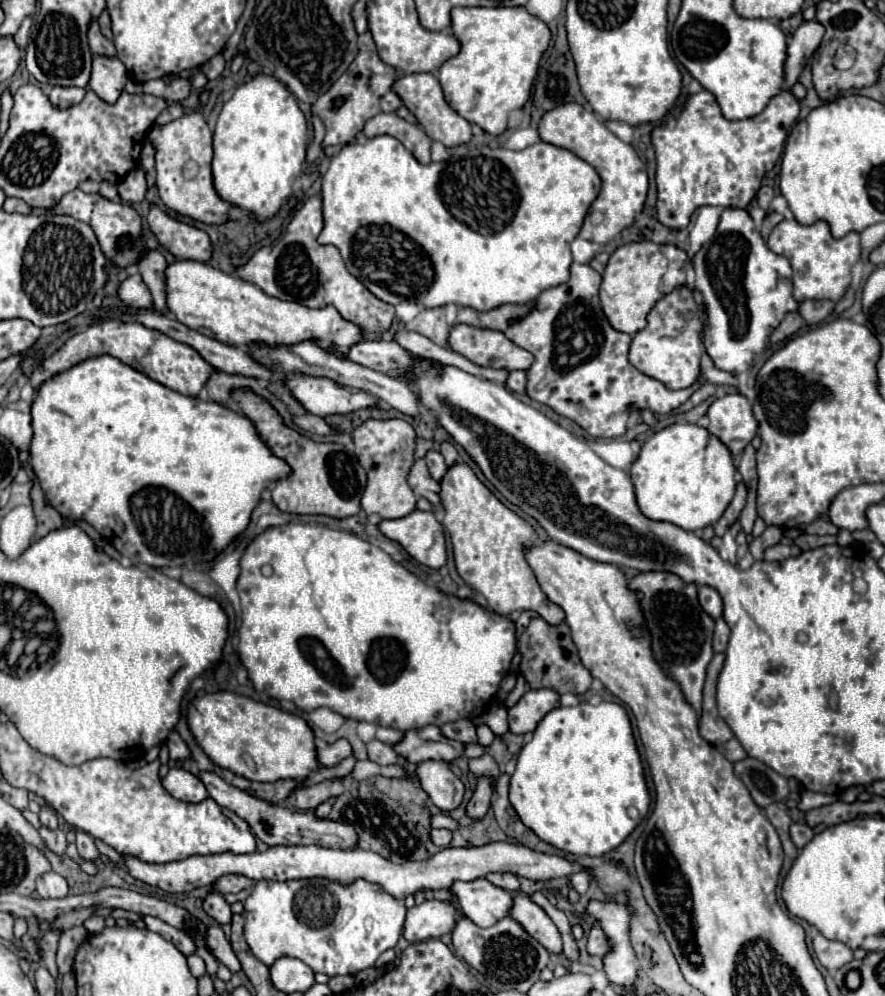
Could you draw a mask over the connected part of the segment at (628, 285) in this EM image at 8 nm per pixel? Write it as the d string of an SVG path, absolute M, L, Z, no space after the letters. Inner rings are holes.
M638 241L638 243L628 243L618 247L602 275L602 285L600 285L600 301L604 315L622 333L636 333L646 327L646 317L666 293L682 287L686 283L686 251L668 245L668 243L654 243L654 241Z

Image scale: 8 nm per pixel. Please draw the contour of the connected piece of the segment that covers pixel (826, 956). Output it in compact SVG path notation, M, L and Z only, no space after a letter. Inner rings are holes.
M816 935L814 937L814 953L818 957L818 961L830 971L838 971L840 967L844 967L846 963L850 963L854 959L854 953L848 945L840 943L840 941L830 941L824 935Z

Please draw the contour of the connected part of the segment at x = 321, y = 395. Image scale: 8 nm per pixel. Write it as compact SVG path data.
M286 375L286 383L292 395L306 407L312 415L336 415L352 413L358 409L374 407L378 399L370 393L356 391L354 387L338 385L326 377L306 377L306 375Z

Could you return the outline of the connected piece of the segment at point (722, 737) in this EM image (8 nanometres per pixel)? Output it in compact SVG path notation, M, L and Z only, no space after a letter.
M716 653L714 659L708 665L708 677L704 685L704 705L702 705L702 719L700 719L700 735L712 743L720 745L734 737L732 729L726 725L726 721L718 715L716 709L716 681L720 675L720 669L724 665L724 653Z

